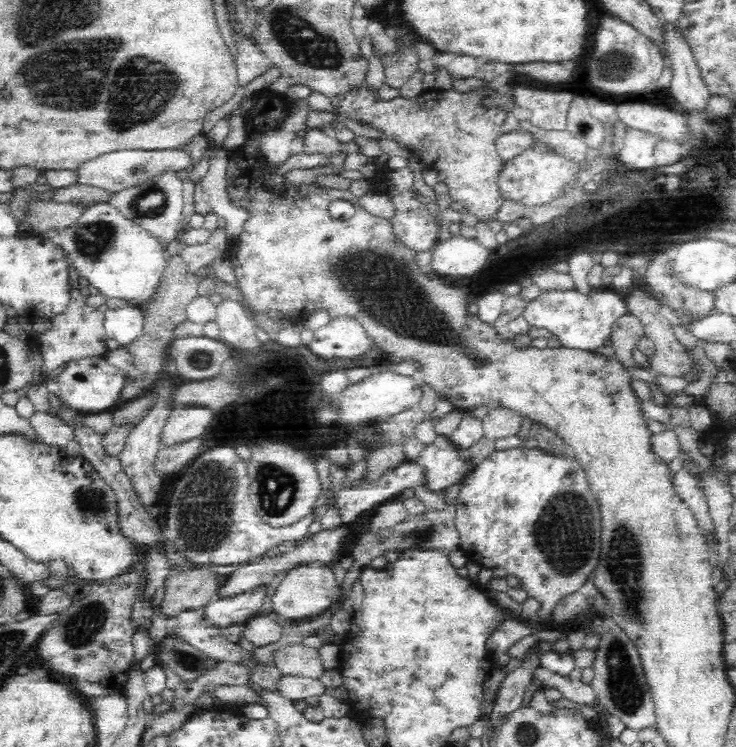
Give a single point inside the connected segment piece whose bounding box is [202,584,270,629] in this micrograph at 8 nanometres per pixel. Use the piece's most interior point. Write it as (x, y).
(221, 613)

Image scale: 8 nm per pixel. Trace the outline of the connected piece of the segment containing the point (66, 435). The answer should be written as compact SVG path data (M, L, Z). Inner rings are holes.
M46 412L32 414L28 418L28 423L40 443L63 449L66 444L74 440L72 429L68 429L68 426L57 417L46 414Z

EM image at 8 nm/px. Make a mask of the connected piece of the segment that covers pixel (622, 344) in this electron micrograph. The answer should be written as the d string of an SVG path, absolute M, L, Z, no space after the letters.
M628 313L616 320L607 343L614 346L614 357L624 366L642 369L644 365L632 359L632 350L637 347L638 341L644 335L642 323L634 315Z

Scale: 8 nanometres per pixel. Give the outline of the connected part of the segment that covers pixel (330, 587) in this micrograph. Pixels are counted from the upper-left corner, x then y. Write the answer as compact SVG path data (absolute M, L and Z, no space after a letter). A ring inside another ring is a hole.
M334 562L328 566L318 566L318 568L302 566L288 571L277 586L274 594L272 594L271 600L273 603L274 614L278 614L278 616L282 616L282 618L286 618L286 620L295 622L302 619L312 618L332 606L332 604L336 602L333 592L338 585L336 579L334 579L334 574L332 573L332 566L330 565L334 566Z

